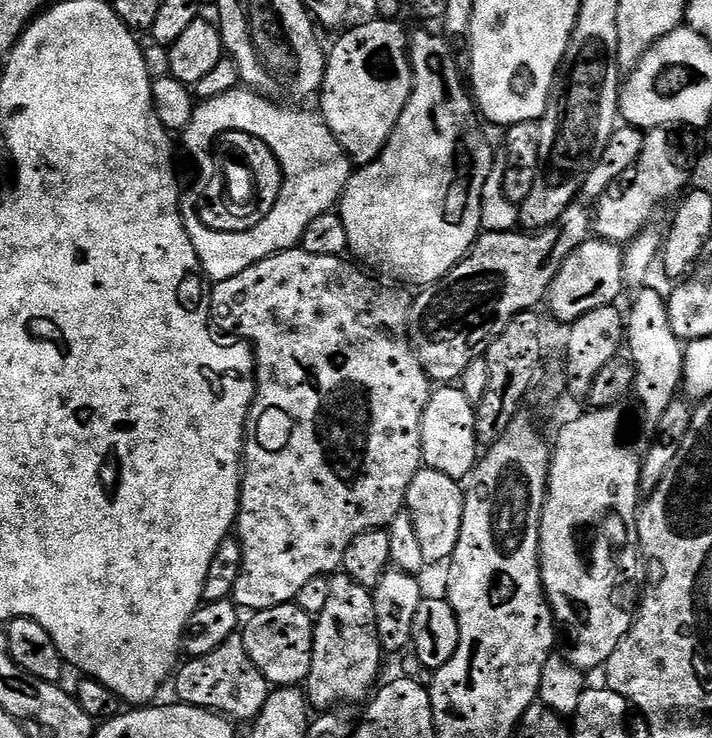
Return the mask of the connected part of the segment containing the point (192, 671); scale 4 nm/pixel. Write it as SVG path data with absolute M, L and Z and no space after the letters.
M240 634L226 638L226 642L210 650L210 654L185 659L175 673L174 684L175 680L175 699L179 703L205 708L226 716L233 722L255 720L262 706L266 706L266 698L270 691L268 679L261 674L258 666L254 666L250 654L246 654L244 637Z

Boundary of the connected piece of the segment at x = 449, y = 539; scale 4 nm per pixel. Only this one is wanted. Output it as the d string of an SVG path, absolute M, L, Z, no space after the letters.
M421 467L410 482L404 502L406 511L414 522L414 534L418 534L425 565L443 565L451 561L454 546L458 546L458 534L462 530L464 488L461 481L446 478L446 474L438 474L438 470L433 468Z

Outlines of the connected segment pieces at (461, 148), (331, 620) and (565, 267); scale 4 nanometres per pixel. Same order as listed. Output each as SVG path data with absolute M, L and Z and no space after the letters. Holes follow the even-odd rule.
M432 32L411 33L412 93L408 104L380 157L353 171L338 205L346 226L348 252L361 265L377 268L381 277L389 276L384 278L401 285L436 284L467 256L482 232L480 195L494 163L492 148L480 129L482 120L477 115L478 109L465 81L464 84L460 81L460 64L447 44L449 41L440 36Z
M343 574L333 575L328 585L330 595L326 597L326 607L314 620L312 661L306 681L308 703L316 710L356 706L359 700L367 701L377 687L376 675L382 657L372 592Z
M589 238L581 248L574 250L574 254L566 258L566 262L562 262L562 270L558 270L554 282L548 288L546 308L552 311L554 319L561 320L564 326L570 326L575 320L582 318L582 314L590 314L590 310L615 305L623 288L626 288L626 281L621 245ZM603 260L609 260L612 265L600 268Z

